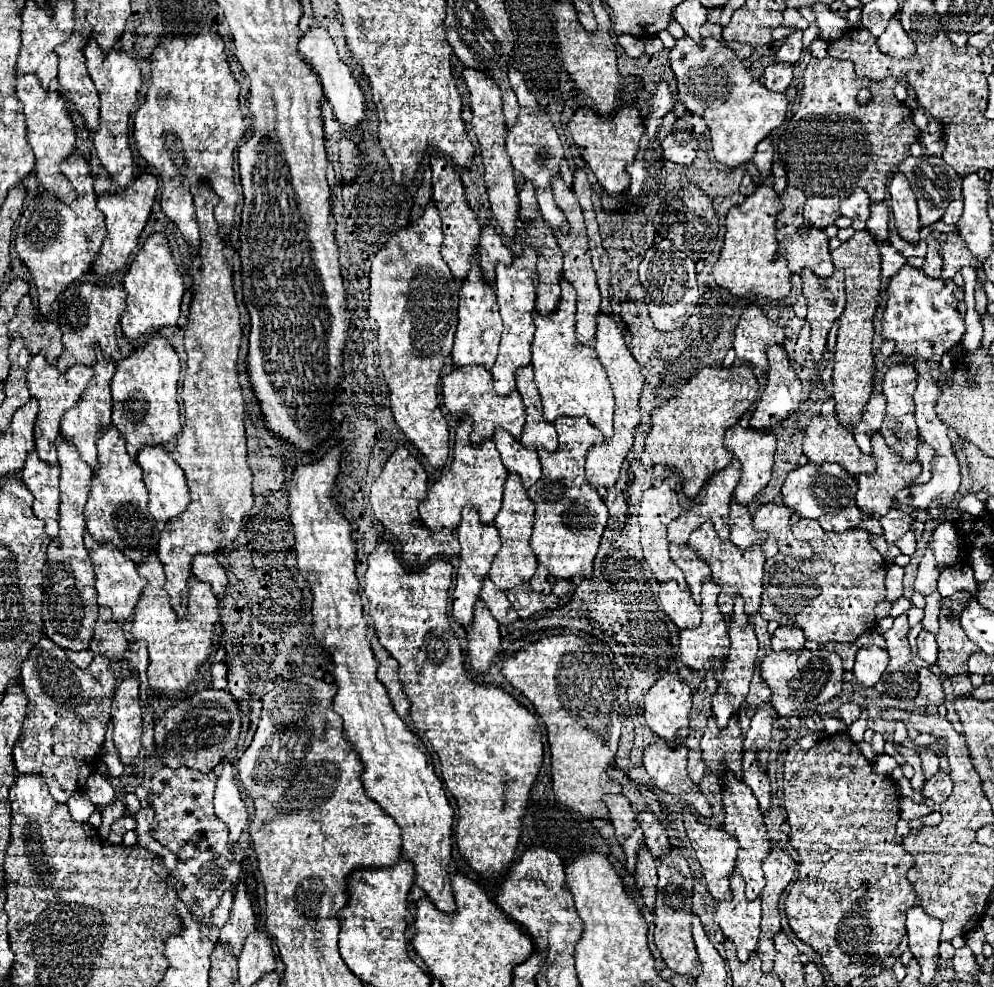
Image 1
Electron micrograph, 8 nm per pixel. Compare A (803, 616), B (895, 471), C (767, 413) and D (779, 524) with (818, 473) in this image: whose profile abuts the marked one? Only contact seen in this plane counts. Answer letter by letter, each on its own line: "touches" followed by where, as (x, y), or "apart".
A: touches (826, 530)
B: touches (856, 502)
C: apart
D: touches (787, 506)

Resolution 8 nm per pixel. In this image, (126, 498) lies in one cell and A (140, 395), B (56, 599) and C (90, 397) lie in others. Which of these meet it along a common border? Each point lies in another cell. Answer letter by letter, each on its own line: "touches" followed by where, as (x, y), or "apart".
A: touches (124, 441)
B: touches (85, 501)
C: touches (96, 449)

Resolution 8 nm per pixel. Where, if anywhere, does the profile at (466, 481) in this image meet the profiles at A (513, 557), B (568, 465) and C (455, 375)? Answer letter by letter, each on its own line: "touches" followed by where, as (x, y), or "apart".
A: touches (502, 498)
B: apart
C: touches (471, 429)

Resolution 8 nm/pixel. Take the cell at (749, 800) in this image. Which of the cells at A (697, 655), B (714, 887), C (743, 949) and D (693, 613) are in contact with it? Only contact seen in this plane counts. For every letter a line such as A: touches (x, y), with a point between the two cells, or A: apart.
A: apart
B: touches (737, 842)
C: touches (742, 877)
D: apart

